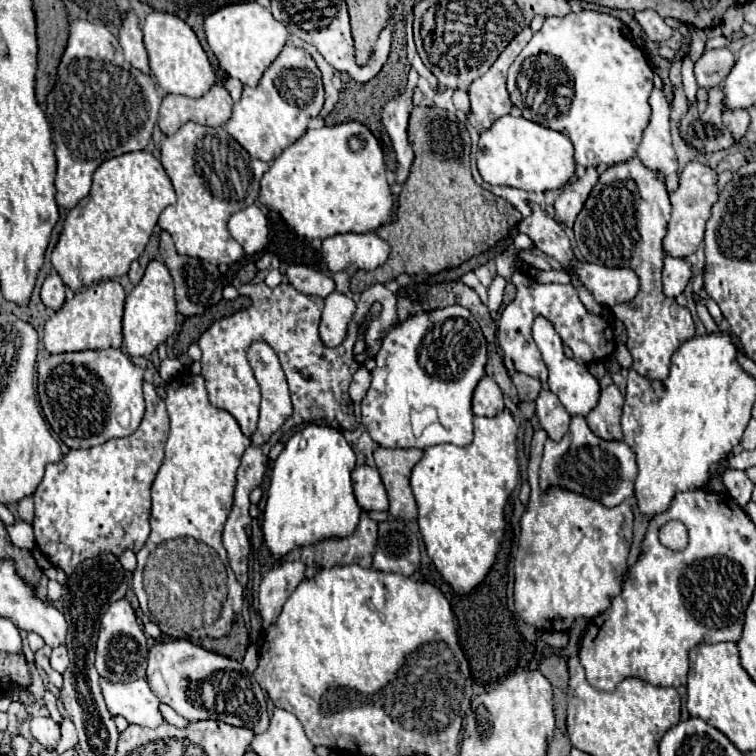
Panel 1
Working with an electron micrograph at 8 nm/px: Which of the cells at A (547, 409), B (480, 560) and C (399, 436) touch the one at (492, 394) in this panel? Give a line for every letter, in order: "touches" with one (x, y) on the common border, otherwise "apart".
A: apart
B: touches (490, 416)
C: touches (473, 393)

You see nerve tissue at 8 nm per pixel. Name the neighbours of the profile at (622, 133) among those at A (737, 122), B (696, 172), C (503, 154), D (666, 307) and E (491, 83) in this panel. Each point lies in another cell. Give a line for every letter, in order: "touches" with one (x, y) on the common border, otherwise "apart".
A: apart
B: apart
C: touches (556, 131)
D: touches (620, 162)
E: touches (508, 70)

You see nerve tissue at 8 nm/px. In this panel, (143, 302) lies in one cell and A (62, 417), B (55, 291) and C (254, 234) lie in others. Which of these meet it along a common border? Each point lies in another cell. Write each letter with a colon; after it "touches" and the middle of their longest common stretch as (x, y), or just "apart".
A: touches (128, 354)
B: apart
C: apart

